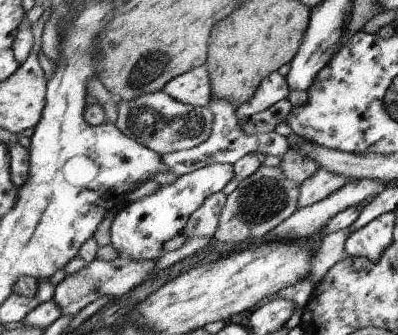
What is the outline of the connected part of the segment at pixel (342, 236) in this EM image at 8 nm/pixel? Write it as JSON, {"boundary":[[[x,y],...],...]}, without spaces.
{"boundary":[[[352,227],[340,229],[321,238],[317,255],[312,259],[312,286],[316,286],[340,260],[348,258],[346,240],[354,232]]]}

